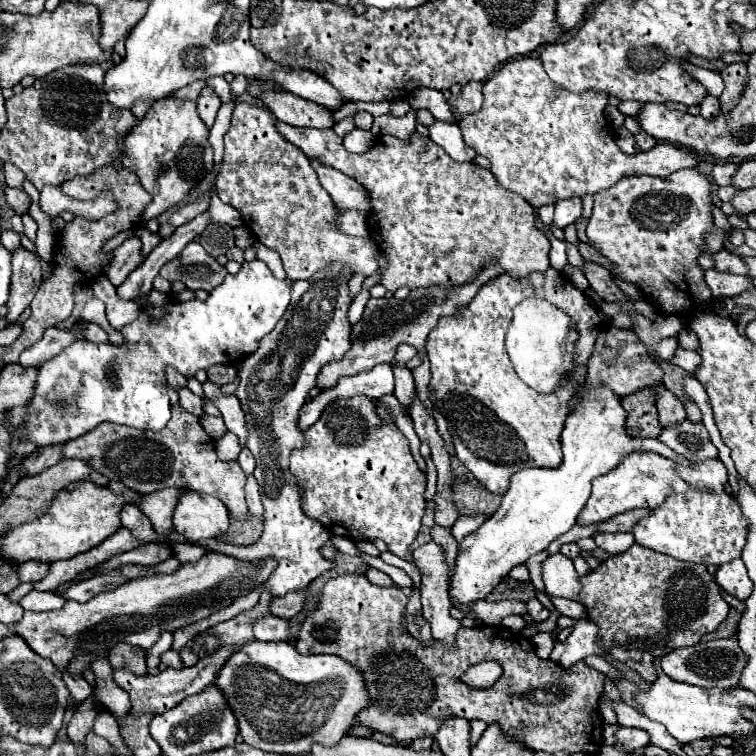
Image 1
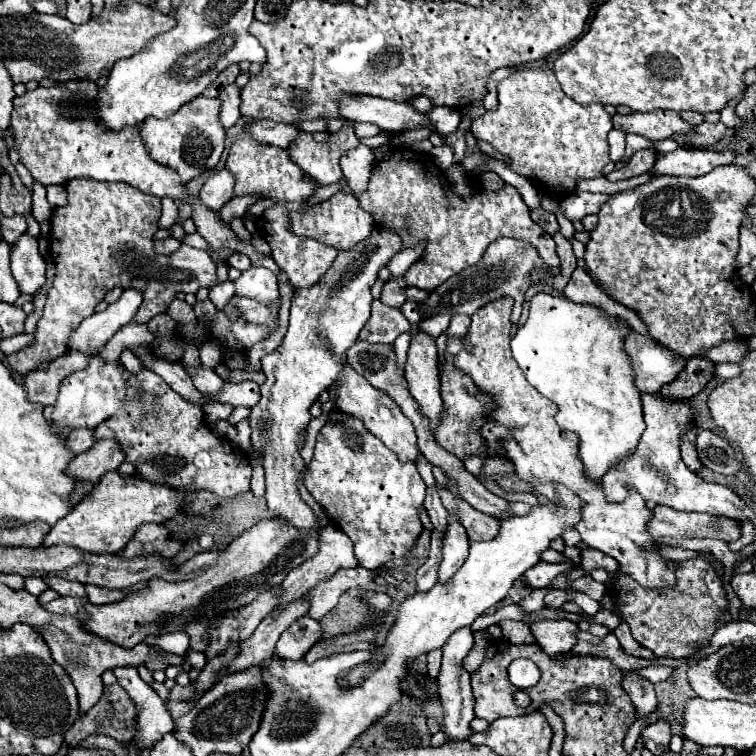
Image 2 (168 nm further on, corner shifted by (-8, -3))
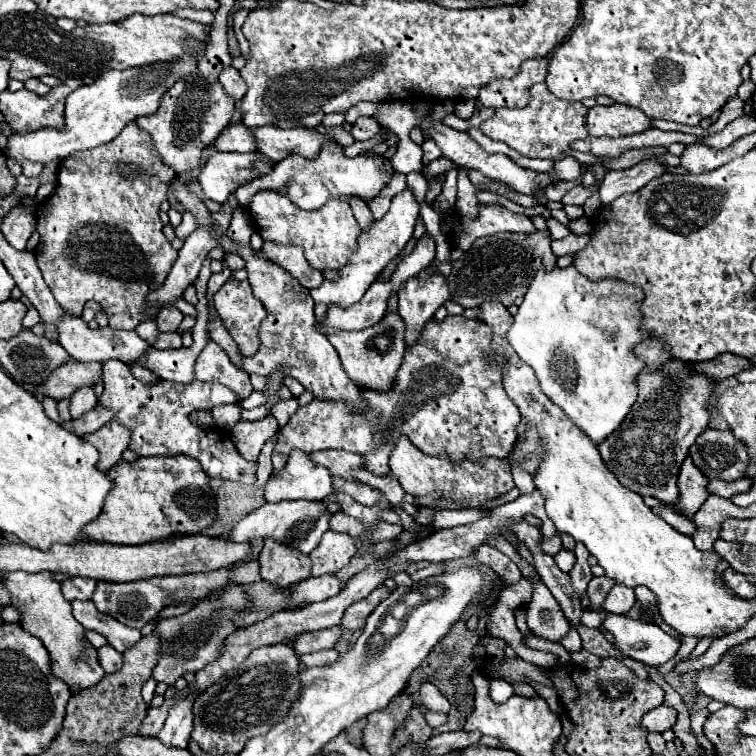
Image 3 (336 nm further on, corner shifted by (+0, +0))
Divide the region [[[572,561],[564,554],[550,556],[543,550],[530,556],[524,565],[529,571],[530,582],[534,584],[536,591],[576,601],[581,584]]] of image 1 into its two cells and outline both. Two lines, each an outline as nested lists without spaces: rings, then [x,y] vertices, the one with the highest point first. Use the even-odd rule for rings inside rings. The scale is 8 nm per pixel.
[[[543,550],[538,554],[530,556],[530,558],[528,558],[528,560],[524,564],[529,571],[528,574],[530,582],[534,584],[536,591],[541,591],[543,593],[545,593],[546,588],[544,586],[544,580],[542,580],[542,562],[544,562],[544,560],[549,557],[550,555]]]
[[[557,553],[542,562],[542,580],[545,593],[549,596],[577,600],[581,584],[572,561],[564,554]]]

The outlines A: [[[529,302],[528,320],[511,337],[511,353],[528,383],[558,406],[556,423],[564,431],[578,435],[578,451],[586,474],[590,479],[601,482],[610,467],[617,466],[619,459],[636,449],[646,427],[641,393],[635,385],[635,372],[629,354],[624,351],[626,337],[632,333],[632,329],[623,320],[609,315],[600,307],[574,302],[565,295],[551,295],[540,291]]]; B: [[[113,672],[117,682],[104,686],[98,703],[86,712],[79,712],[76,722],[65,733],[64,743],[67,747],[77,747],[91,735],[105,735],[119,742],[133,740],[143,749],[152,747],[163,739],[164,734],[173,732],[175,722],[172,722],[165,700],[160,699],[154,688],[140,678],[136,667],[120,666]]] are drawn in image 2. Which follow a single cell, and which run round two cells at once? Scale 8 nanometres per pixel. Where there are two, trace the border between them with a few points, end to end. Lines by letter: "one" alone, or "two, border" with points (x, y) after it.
A: one
B: two, border (116, 682), (123, 688), (136, 707), (136, 734), (133, 739)

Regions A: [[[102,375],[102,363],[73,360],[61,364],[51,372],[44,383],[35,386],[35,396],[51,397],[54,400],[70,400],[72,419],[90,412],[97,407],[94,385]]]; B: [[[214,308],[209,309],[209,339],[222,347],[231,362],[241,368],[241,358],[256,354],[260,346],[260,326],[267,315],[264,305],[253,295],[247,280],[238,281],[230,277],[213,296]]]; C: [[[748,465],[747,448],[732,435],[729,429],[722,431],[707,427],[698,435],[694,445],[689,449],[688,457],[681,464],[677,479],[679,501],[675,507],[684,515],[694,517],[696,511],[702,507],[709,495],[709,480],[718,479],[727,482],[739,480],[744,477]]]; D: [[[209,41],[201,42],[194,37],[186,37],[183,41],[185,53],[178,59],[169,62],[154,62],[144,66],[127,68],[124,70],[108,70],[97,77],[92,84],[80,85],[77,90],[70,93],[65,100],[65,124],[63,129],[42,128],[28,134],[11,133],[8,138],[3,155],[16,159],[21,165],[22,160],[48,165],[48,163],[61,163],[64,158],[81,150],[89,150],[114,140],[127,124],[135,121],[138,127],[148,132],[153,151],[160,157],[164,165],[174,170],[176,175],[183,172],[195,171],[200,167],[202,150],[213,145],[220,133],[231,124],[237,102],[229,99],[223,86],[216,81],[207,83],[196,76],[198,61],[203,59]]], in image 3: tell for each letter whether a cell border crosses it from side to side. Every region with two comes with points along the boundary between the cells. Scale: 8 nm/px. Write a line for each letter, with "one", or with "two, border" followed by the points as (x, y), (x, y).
A: two, border (93, 386), (87, 384), (79, 387), (66, 398)
B: two, border (214, 308), (213, 310), (243, 356)
C: two, border (689, 455), (692, 462), (709, 479)
D: two, border (195, 76), (192, 75), (178, 79), (163, 94), (154, 113), (142, 115), (135, 121)

